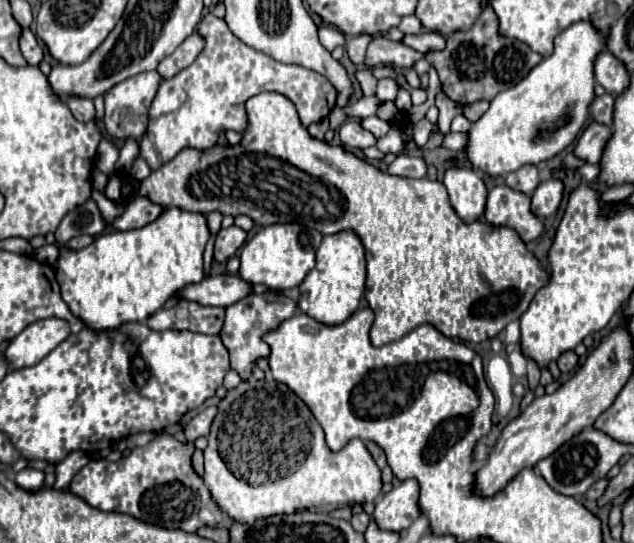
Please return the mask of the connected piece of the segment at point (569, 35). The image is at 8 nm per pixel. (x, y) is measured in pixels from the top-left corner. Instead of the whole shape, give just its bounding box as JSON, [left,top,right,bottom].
[466,21,608,177]

